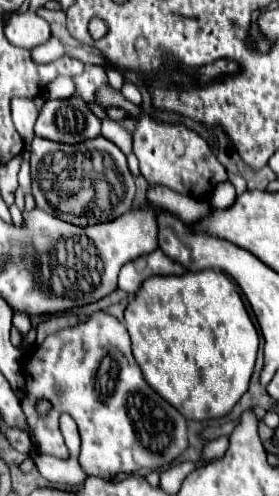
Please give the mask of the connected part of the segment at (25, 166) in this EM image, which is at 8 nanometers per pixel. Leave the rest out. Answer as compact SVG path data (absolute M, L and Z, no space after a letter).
M22 160L20 172L18 172L18 182L20 182L24 192L30 190L30 164L28 164L28 160Z

